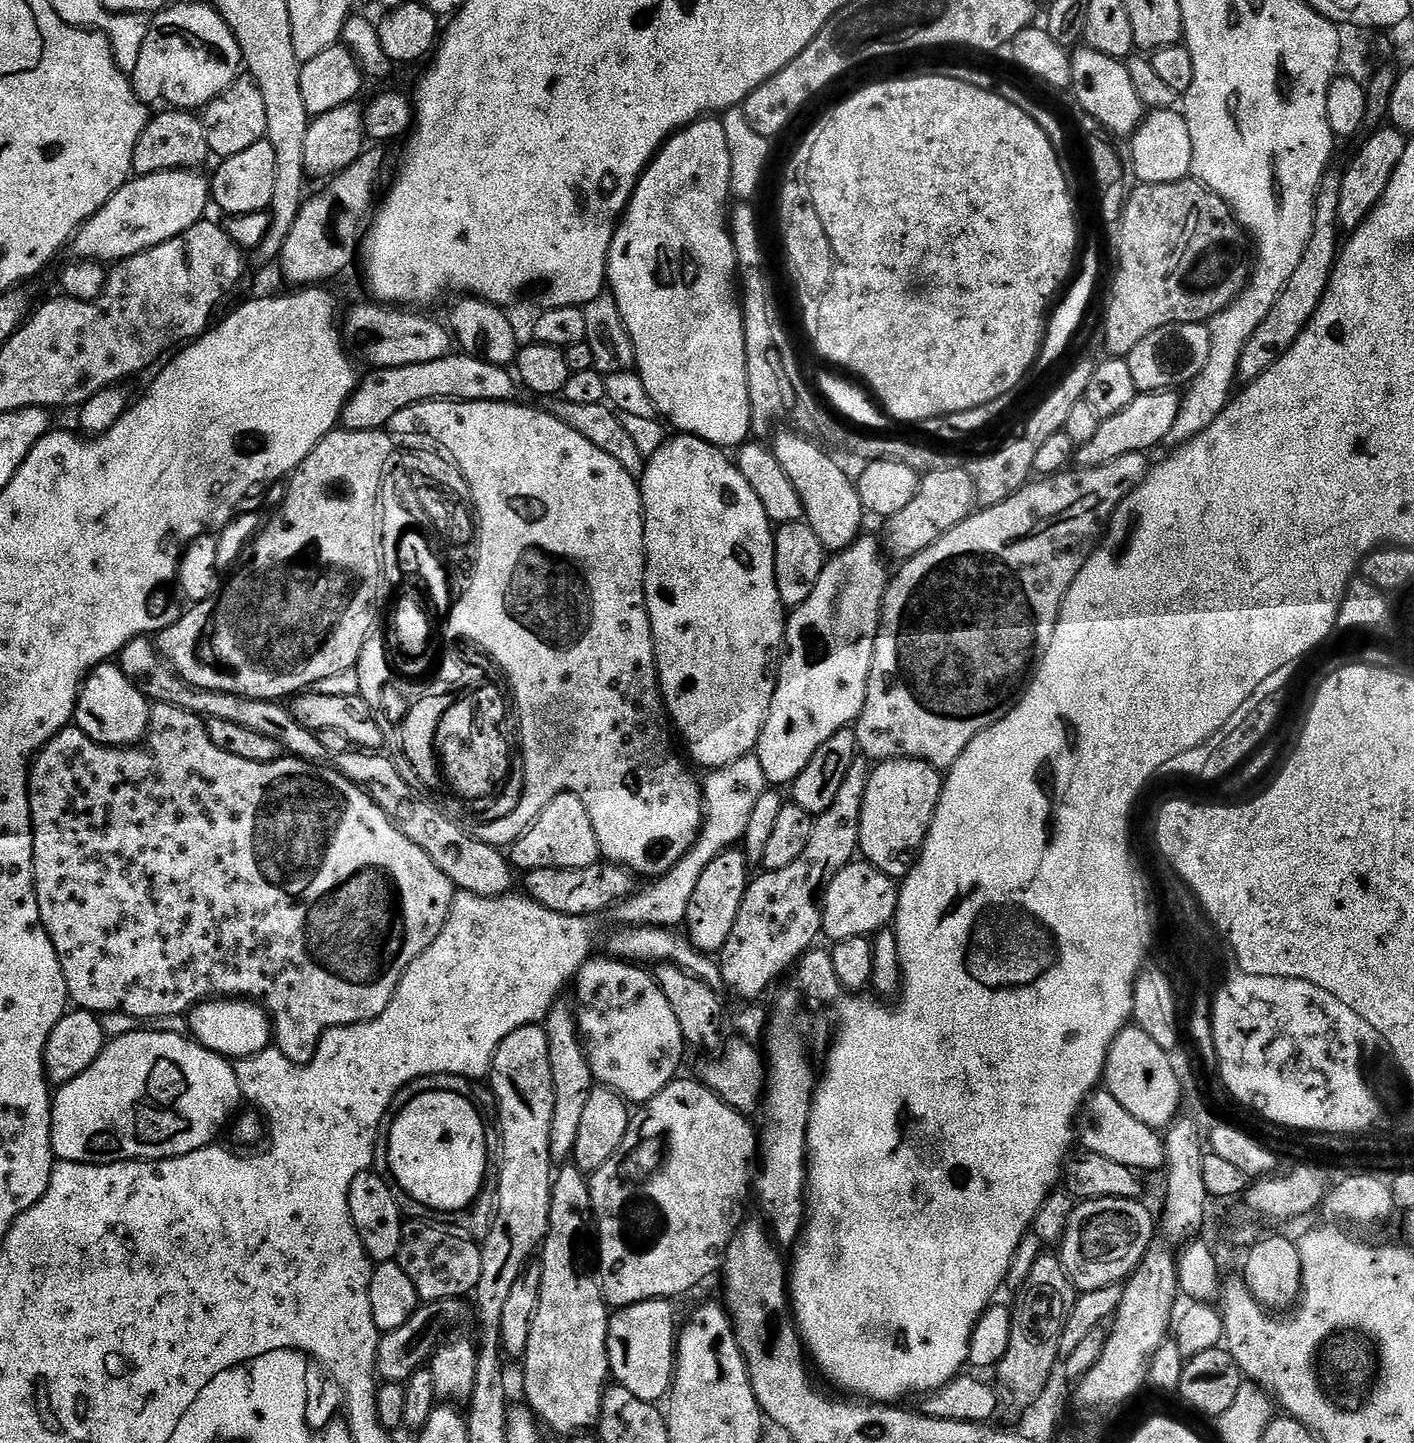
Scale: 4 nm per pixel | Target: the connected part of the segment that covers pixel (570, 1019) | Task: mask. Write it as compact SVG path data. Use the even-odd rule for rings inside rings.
M557 1002L542 1024L550 1042L550 1074L554 1074L554 1118L550 1118L550 1154L556 1162L564 1162L571 1157L574 1142L578 1142L578 1129L586 1107L586 1098L590 1098L594 1087L592 1067L584 1053L573 1005L564 1003Z

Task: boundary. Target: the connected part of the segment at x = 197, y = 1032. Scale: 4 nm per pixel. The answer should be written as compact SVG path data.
M243 998L205 1000L187 1013L187 1020L196 1043L220 1056L247 1058L269 1047L274 1040L272 1021L269 1020L267 1012L259 1004Z

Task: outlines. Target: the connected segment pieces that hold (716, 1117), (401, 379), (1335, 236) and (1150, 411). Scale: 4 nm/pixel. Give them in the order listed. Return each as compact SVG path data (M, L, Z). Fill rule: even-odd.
M677 1078L672 1083L666 1085L664 1089L654 1097L653 1100L649 1100L647 1104L643 1105L639 1109L640 1112L631 1117L628 1122L628 1129L626 1130L626 1138L622 1138L622 1146L618 1146L618 1150L614 1150L614 1158L610 1158L610 1162L606 1162L606 1166L602 1166L597 1172L591 1173L590 1183L592 1186L592 1214L594 1217L594 1232L596 1228L596 1252L600 1255L600 1272L598 1271L598 1283L601 1292L604 1293L604 1299L613 1309L619 1310L630 1306L631 1304L637 1304L643 1300L663 1300L665 1298L677 1298L683 1292L688 1292L691 1288L696 1288L712 1271L721 1267L724 1258L724 1249L728 1247L728 1241L734 1231L734 1223L732 1219L736 1216L736 1207L744 1200L744 1195L749 1195L750 1189L754 1184L754 1165L758 1160L758 1132L757 1129L752 1129L752 1120L749 1117L744 1116L740 1112L737 1112L735 1108L732 1108L724 1100L721 1100L719 1096L716 1096L711 1092L708 1087L703 1084L699 1079L693 1078L693 1080L683 1080L683 1078Z
M449 354L434 362L414 366L378 368L359 381L346 402L340 424L349 432L374 432L387 429L388 424L406 406L427 400L502 400L511 401L518 389L513 373L507 367L491 364L473 356Z
M1325 175L1320 184L1320 193L1316 195L1316 209L1314 210L1314 230L1310 234L1310 242L1306 246L1306 254L1302 254L1302 262L1298 262L1290 282L1284 287L1284 293L1276 299L1270 314L1257 323L1254 334L1246 342L1236 367L1236 378L1241 385L1251 384L1300 337L1300 333L1315 314L1316 307L1322 302L1324 292L1332 277L1332 268L1336 265L1338 247L1342 238L1342 229L1338 223L1338 202L1340 201L1340 176Z
M1176 390L1139 393L1134 402L1126 406L1126 410L1101 419L1098 434L1094 434L1090 442L1077 447L1075 463L1081 468L1097 468L1114 462L1114 458L1122 458L1122 454L1151 453L1151 448L1158 447L1160 443L1163 445L1168 439L1170 430L1174 430L1181 399L1181 393Z

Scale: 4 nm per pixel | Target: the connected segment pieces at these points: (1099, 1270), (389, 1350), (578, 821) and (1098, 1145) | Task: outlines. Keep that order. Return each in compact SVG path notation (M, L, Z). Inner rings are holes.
M1102 1198L1073 1207L1064 1236L1058 1241L1058 1255L1077 1293L1127 1281L1144 1261L1153 1247L1152 1235L1156 1228L1158 1232L1158 1224L1140 1203L1139 1199Z
M452 1299L421 1305L397 1330L383 1333L376 1351L377 1377L387 1383L405 1383L431 1359L433 1350L441 1341L440 1334L465 1316L466 1305L465 1301Z
M572 792L558 794L542 814L510 845L510 860L517 869L588 868L601 859L600 843L594 834L594 822L582 802Z
M1097 1090L1088 1097L1078 1120L1078 1144L1079 1147L1081 1144L1084 1152L1093 1152L1102 1158L1110 1158L1110 1162L1119 1162L1121 1166L1131 1168L1140 1174L1156 1171L1159 1173L1165 1167L1166 1150L1163 1135L1157 1129L1146 1126L1146 1122L1138 1122L1138 1118L1134 1118L1134 1114L1122 1107L1118 1103L1118 1098L1111 1096L1107 1090Z

